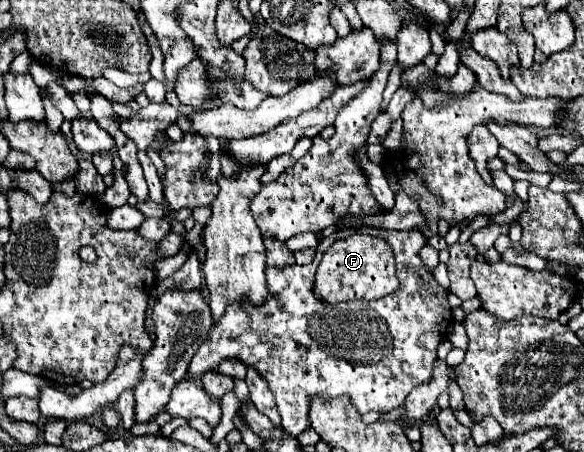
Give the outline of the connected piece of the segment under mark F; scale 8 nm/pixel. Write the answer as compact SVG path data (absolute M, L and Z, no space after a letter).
M350 235L338 239L322 257L322 263L316 269L316 297L322 301L338 303L352 299L380 299L398 289L400 281L396 277L396 263L392 247L370 235Z

